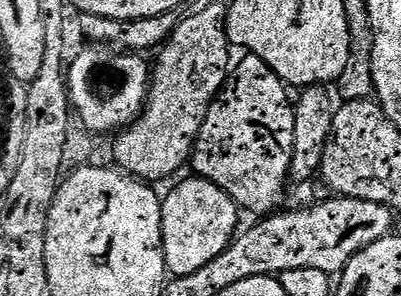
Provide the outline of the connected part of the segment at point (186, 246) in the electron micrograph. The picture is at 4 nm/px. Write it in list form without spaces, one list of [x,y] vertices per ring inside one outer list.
[[[190,177],[163,199],[163,252],[172,276],[192,275],[213,261],[231,244],[240,226],[240,208],[207,179]]]

